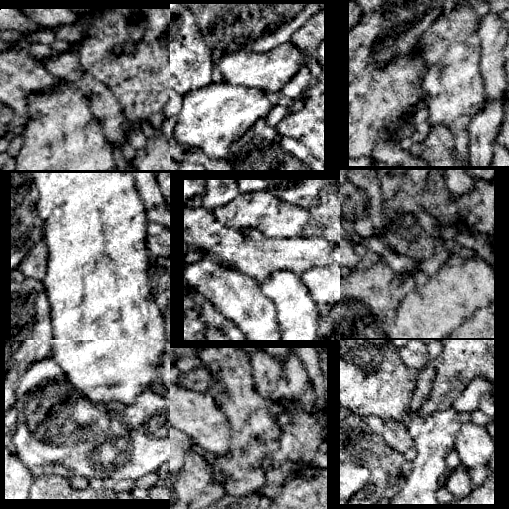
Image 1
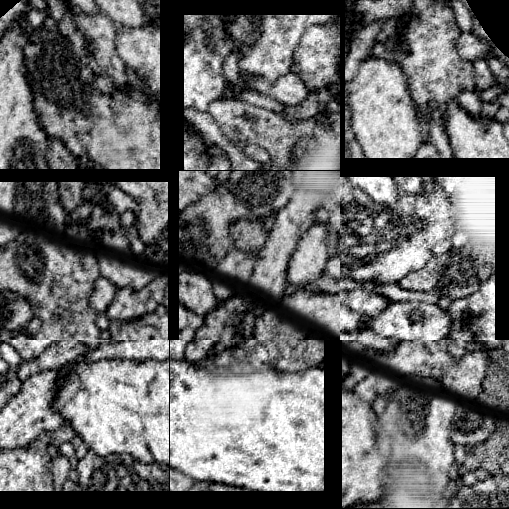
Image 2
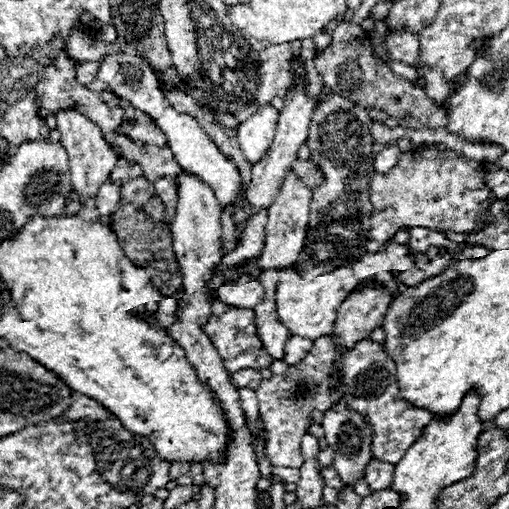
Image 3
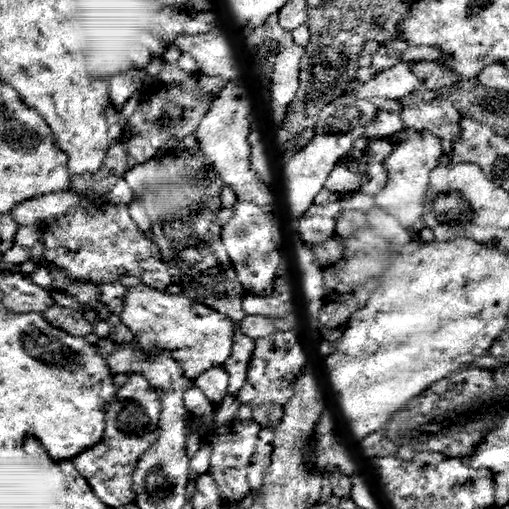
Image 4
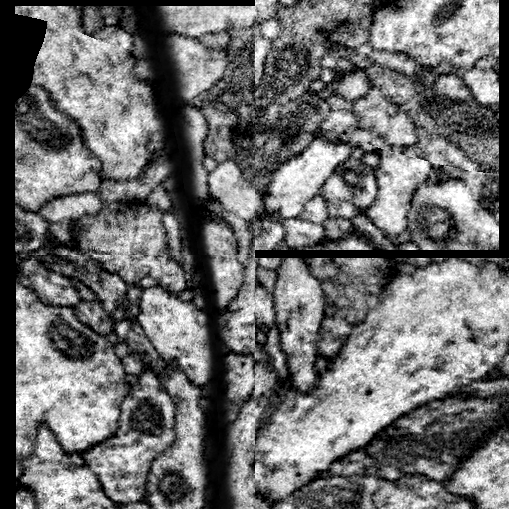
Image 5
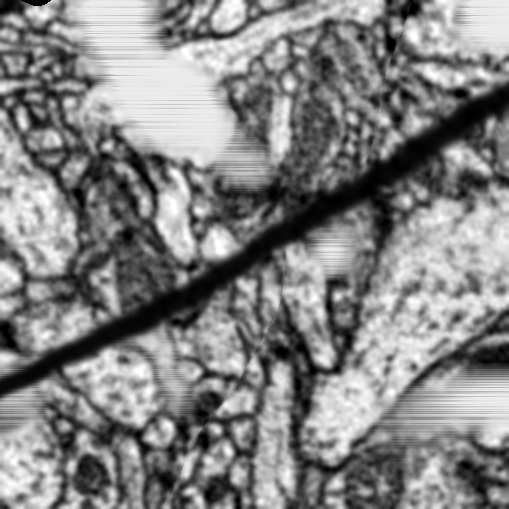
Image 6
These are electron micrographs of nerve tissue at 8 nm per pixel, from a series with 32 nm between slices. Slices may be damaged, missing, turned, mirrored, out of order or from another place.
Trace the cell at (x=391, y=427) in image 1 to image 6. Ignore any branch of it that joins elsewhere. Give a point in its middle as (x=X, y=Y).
(x=279, y=59)

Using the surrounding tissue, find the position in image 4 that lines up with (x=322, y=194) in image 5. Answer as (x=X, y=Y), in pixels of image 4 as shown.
(x=330, y=186)

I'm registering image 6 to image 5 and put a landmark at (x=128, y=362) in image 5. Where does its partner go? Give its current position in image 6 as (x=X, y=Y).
(x=63, y=423)

